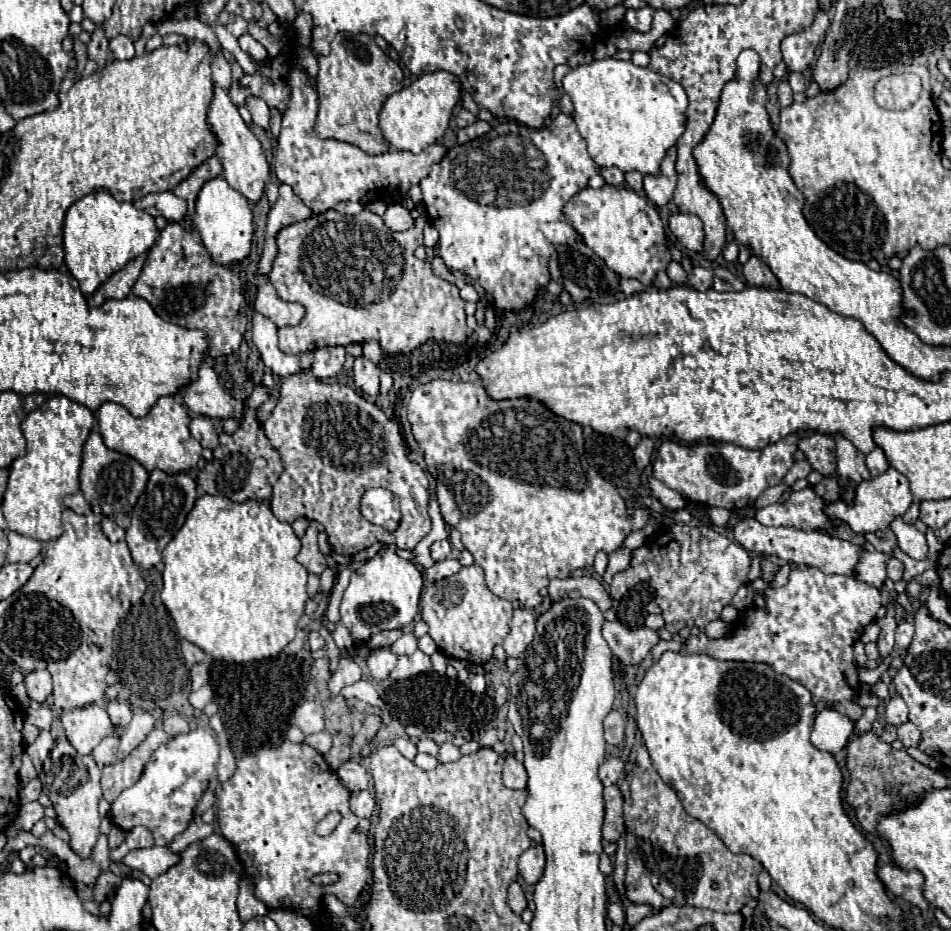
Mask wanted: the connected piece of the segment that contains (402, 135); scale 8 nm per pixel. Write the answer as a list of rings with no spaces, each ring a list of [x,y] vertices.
[[[447,71],[425,73],[419,79],[415,79],[409,87],[393,93],[385,101],[379,113],[379,127],[385,139],[391,143],[391,147],[399,151],[421,153],[429,145],[439,143],[443,139],[459,99],[461,99],[461,81],[457,75]]]

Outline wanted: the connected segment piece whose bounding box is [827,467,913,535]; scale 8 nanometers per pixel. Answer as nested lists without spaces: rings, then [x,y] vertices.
[[[889,467],[883,475],[877,477],[869,477],[865,481],[859,483],[857,487],[857,497],[855,497],[855,505],[849,509],[845,503],[837,501],[827,505],[827,515],[829,517],[837,517],[841,521],[845,521],[851,531],[855,535],[865,535],[865,533],[877,533],[877,531],[885,531],[885,527],[889,527],[889,523],[897,517],[901,517],[913,503],[913,495],[909,489],[909,481],[903,473],[899,473],[897,469]]]

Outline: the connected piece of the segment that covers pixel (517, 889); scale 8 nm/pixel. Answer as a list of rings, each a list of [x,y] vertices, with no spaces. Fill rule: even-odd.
[[[517,881],[509,885],[509,897],[507,897],[507,903],[509,903],[509,907],[513,909],[513,913],[517,913],[517,915],[521,915],[521,913],[525,911],[525,907],[527,907],[525,893],[523,893],[523,889],[521,889],[521,885],[519,885]]]

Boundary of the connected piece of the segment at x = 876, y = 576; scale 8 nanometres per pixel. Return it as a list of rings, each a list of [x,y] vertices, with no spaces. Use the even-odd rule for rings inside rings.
[[[863,551],[861,553],[861,559],[859,559],[857,567],[855,567],[855,575],[853,577],[879,589],[883,585],[885,577],[887,577],[885,575],[887,561],[889,561],[889,557],[885,553],[879,553],[879,551],[873,551],[873,553]]]

